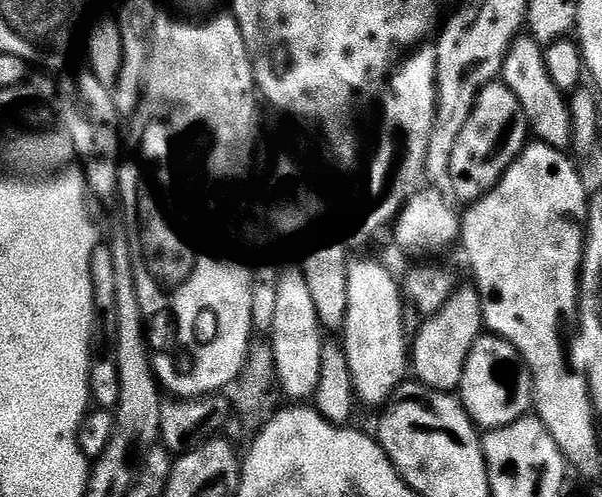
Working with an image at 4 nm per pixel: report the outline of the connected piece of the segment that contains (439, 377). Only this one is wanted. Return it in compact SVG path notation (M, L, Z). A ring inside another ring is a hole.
M459 288L449 298L448 304L436 315L434 320L426 321L421 335L415 338L415 353L412 355L412 367L415 378L426 386L426 391L449 394L461 389L467 362L475 344L483 337L486 329L485 317L481 311L481 296L476 289Z

